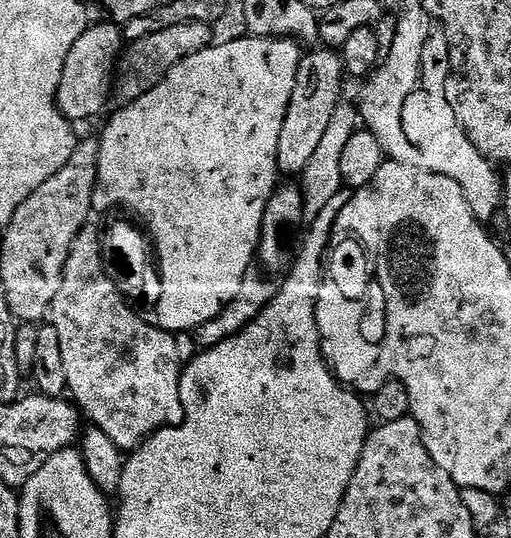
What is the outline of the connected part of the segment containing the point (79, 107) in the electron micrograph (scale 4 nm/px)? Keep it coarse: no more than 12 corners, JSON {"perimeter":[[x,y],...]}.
{"perimeter":[[89,24],[66,59],[56,103],[73,123],[110,101],[126,42]]}

